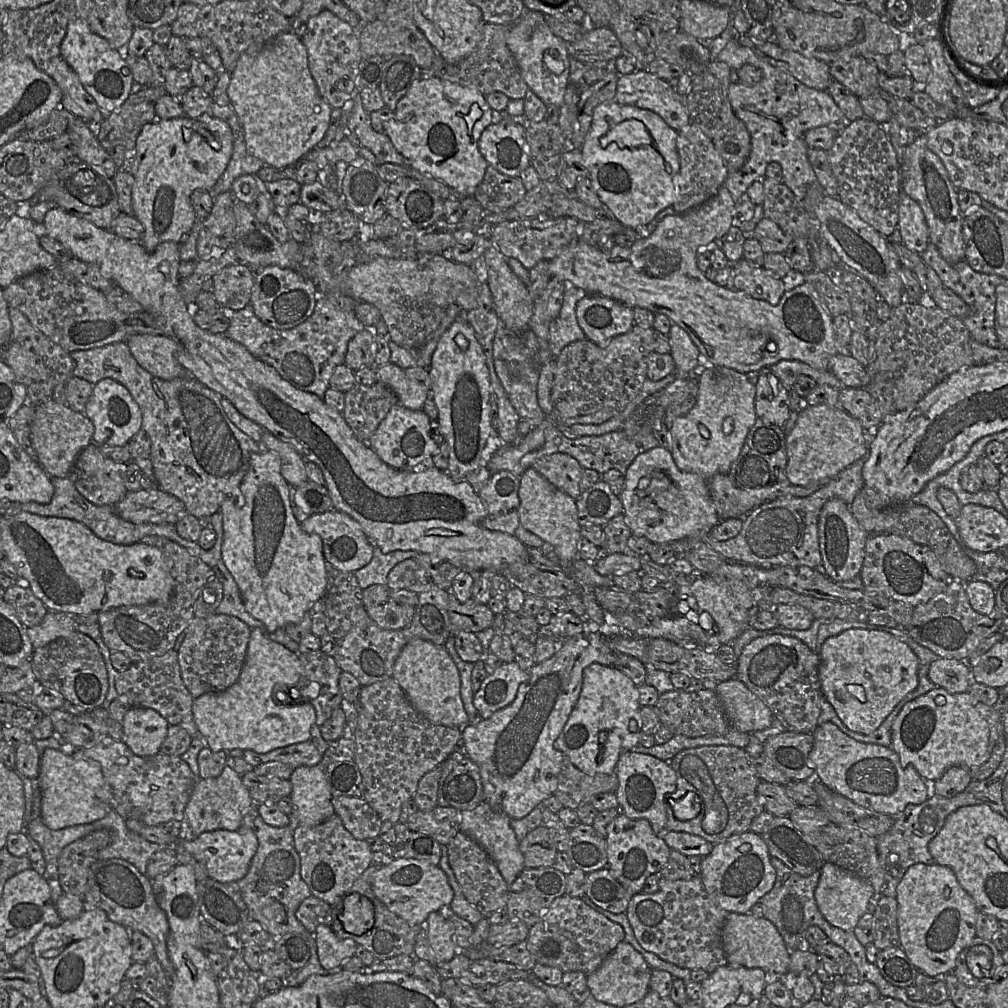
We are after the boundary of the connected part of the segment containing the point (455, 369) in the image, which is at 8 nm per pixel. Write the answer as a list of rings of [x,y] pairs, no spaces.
[[[456,319],[442,334],[428,371],[431,377],[430,394],[438,410],[437,420],[431,420],[431,430],[439,430],[448,443],[446,472],[455,482],[462,482],[468,473],[484,464],[483,450],[488,438],[491,434],[498,435],[492,425],[492,387],[486,356],[474,328],[467,320]]]

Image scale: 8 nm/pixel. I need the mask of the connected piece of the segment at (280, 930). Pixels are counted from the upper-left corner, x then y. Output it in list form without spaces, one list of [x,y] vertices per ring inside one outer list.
[[[257,816],[254,821],[254,832],[258,839],[258,848],[252,858],[247,874],[237,881],[242,898],[249,910],[250,919],[258,921],[272,936],[279,937],[286,933],[297,933],[306,936],[311,946],[311,956],[307,964],[292,971],[286,977],[280,978],[283,987],[301,985],[311,975],[325,975],[335,973],[341,968],[324,969],[318,959],[314,934],[307,931],[296,918],[296,910],[300,903],[309,897],[311,891],[301,877],[300,857],[294,846],[293,831],[290,827],[274,827]]]

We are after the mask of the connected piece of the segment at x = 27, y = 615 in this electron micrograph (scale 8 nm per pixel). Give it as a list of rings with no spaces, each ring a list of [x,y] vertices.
[[[14,585],[5,589],[3,600],[13,609],[26,628],[39,625],[48,608],[35,596],[31,588]]]

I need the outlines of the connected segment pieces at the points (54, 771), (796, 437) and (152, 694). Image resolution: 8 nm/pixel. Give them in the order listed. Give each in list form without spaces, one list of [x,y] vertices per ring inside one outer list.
[[[47,748],[40,754],[40,772],[36,779],[41,792],[40,817],[51,830],[88,824],[104,818],[111,810],[106,801],[106,786],[98,762],[81,755]]]
[[[807,405],[799,413],[795,427],[786,435],[787,466],[786,474],[792,485],[808,486],[823,479],[832,479],[845,468],[867,453],[863,426],[853,416],[840,407],[828,405]]]
[[[174,649],[149,660],[132,662],[127,670],[118,673],[115,687],[120,700],[131,707],[157,711],[169,725],[179,725],[185,716],[192,714],[194,698],[183,683],[178,653]]]

